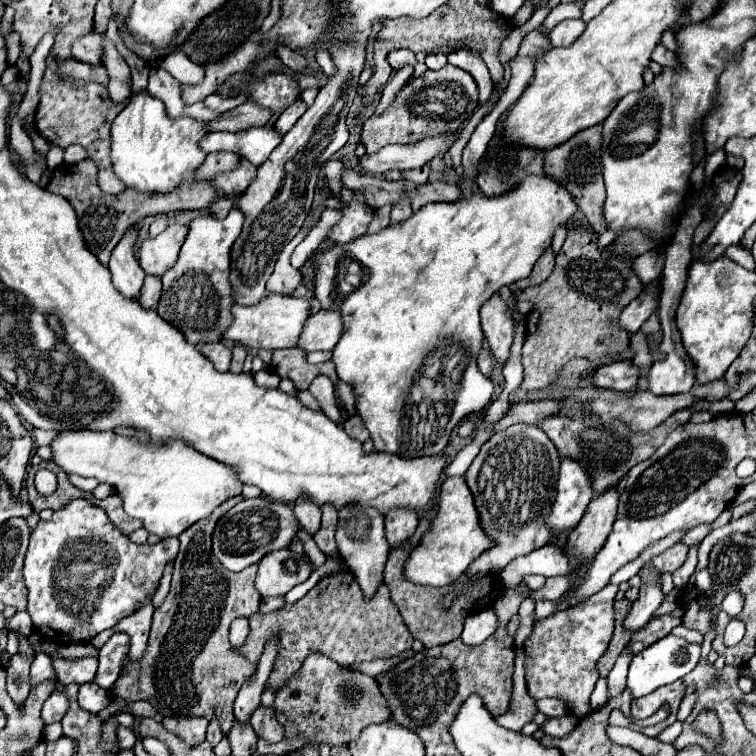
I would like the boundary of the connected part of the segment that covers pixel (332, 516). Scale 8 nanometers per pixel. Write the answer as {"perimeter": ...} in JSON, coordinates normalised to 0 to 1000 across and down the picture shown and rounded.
{"perimeter":[[[430,667],[427,672],[427,685],[425,685],[425,698],[414,709],[419,722],[430,733],[443,733],[446,735],[446,722],[443,722],[443,693],[446,693],[446,672],[440,667]]]}

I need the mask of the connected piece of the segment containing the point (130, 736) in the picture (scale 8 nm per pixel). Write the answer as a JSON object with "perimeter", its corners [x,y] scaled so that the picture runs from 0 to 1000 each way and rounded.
{"perimeter":[[[157,960],[155,963],[155,976],[157,976],[157,989],[165,992],[165,989],[176,989],[179,984],[179,968],[173,963],[165,963],[165,960]]]}

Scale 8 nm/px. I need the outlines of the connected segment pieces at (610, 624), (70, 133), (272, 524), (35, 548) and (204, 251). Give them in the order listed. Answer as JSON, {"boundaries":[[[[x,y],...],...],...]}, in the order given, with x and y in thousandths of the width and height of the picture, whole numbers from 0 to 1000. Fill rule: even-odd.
{"boundaries":[[[[803,772],[769,799],[739,807],[705,828],[702,841],[692,852],[694,899],[702,923],[745,923],[750,931],[758,931],[758,944],[766,950],[782,942],[779,921],[792,897],[787,878],[803,860],[813,833],[813,783],[816,775]]],[[[63,75],[61,79],[62,93],[60,93],[60,101],[57,101],[57,108],[54,108],[54,116],[52,116],[52,143],[46,148],[46,169],[49,175],[54,175],[67,190],[75,190],[81,196],[89,196],[94,190],[107,190],[118,198],[118,209],[128,214],[131,228],[134,226],[132,233],[130,231],[130,243],[134,251],[139,251],[142,257],[157,257],[165,251],[165,243],[160,243],[160,238],[152,233],[149,228],[149,217],[147,217],[147,180],[144,180],[144,169],[147,169],[147,161],[152,159],[155,148],[165,140],[157,138],[157,140],[149,140],[147,132],[144,132],[144,124],[142,124],[142,116],[134,114],[134,111],[126,111],[126,108],[118,108],[118,111],[110,111],[110,114],[99,114],[91,103],[83,103],[75,93],[75,82],[70,82],[69,75]]],[[[358,659],[321,661],[287,690],[282,704],[282,733],[300,754],[319,757],[321,751],[340,746],[351,733],[377,725],[390,709],[393,698],[396,693],[388,677],[388,667],[366,664]]],[[[97,661],[94,667],[89,667],[86,675],[73,677],[65,690],[54,688],[41,706],[30,749],[30,765],[38,780],[36,810],[46,825],[46,833],[54,836],[57,844],[73,852],[112,849],[126,844],[131,836],[149,831],[157,820],[179,812],[202,791],[218,749],[234,735],[234,730],[237,730],[234,712],[213,714],[205,722],[176,720],[147,693],[139,675],[123,669],[118,661]],[[112,762],[147,762],[147,767],[142,770],[142,775],[126,780],[123,772],[115,772],[112,778]]],[[[308,275],[300,288],[287,291],[276,280],[266,280],[250,296],[247,317],[237,333],[231,352],[218,360],[216,392],[210,397],[208,413],[216,423],[231,431],[250,455],[263,452],[290,452],[295,439],[308,429],[308,378],[303,370],[306,360],[306,325],[319,310],[321,280]]]]}

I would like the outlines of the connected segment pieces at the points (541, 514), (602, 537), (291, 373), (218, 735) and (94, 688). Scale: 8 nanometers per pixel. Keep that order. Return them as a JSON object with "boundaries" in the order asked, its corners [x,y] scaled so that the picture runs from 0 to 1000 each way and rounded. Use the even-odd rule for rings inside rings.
{"boundaries":[[[[679,561],[636,590],[615,624],[615,635],[626,653],[636,698],[655,720],[623,743],[615,757],[615,775],[631,772],[634,765],[647,762],[652,754],[665,754],[679,738],[734,714],[734,706],[724,698],[724,685],[734,661],[739,611],[742,606],[731,585],[724,582],[721,571],[700,561]]],[[[803,646],[803,651],[795,651],[782,661],[774,683],[769,685],[769,693],[763,693],[763,698],[755,701],[750,712],[747,728],[753,730],[755,741],[782,741],[795,728],[816,685],[816,667],[816,646]]],[[[398,460],[364,463],[358,487],[366,492],[369,500],[382,500],[393,511],[393,516],[409,513],[419,495],[433,495],[438,500],[442,513],[447,501],[440,479],[409,481],[403,476],[403,466]]],[[[282,950],[279,955],[276,955],[276,963],[274,963],[274,976],[276,976],[276,981],[284,987],[292,976],[295,976],[295,968],[292,968],[292,960],[290,960],[290,952],[287,950]]],[[[107,905],[104,918],[102,918],[102,929],[110,939],[118,939],[118,942],[128,944],[139,934],[144,934],[147,923],[144,923],[144,915],[131,910],[128,905]]]]}

